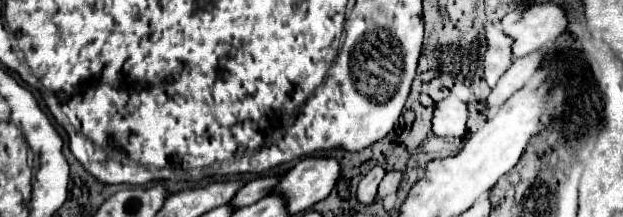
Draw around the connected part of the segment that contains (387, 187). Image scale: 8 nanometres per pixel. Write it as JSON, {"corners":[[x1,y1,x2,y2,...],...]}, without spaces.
{"corners":[[395,170,387,172,385,178,383,178,381,184,379,184,379,198,395,192,395,190,399,188,399,182,401,182,401,172,395,172]]}

